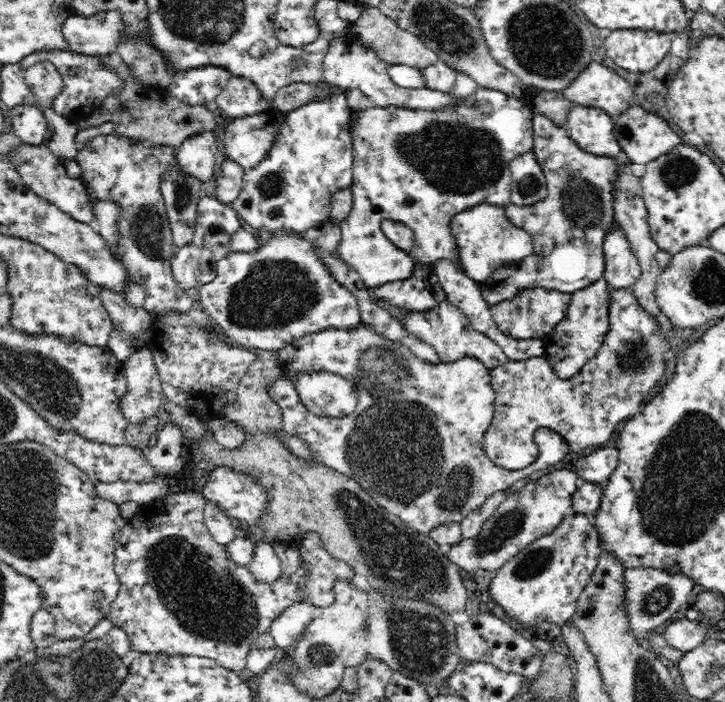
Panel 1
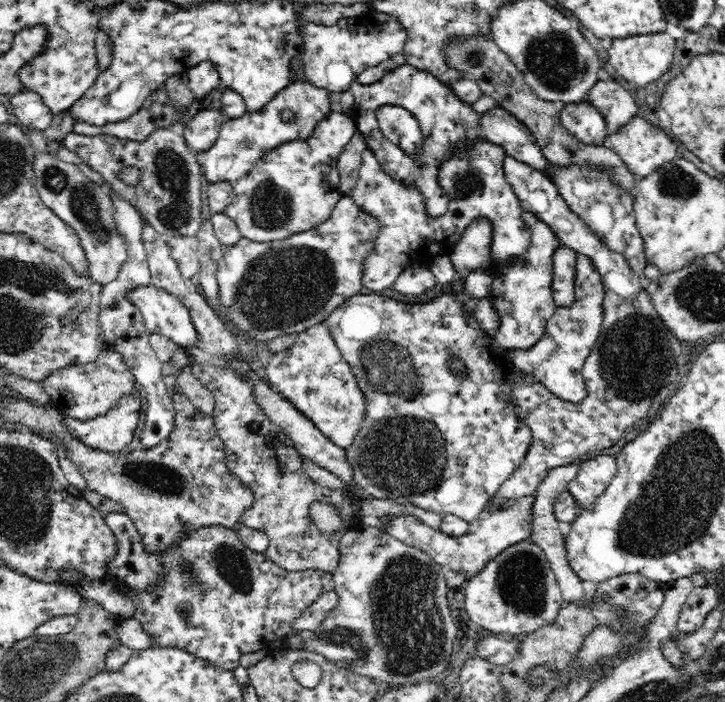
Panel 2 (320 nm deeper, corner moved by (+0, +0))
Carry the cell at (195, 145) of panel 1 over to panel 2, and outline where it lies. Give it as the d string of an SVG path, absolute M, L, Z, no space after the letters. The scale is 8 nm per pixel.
M201 109L188 122L183 122L181 133L193 152L206 151L218 138L221 126L229 117L220 110Z

